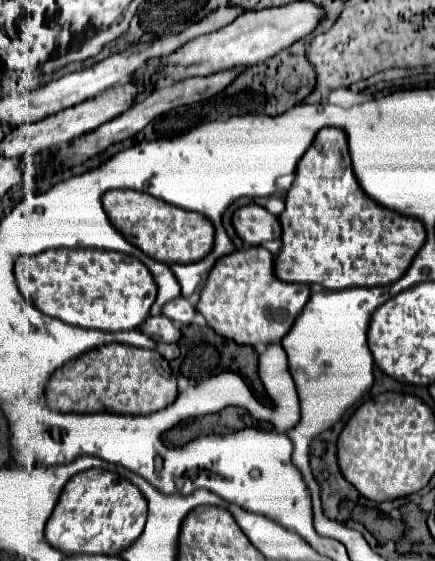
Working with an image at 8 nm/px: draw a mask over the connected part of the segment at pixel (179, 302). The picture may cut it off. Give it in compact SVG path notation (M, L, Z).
M182 296L170 300L164 308L162 314L166 314L172 322L180 322L180 324L190 324L196 316L196 308Z

